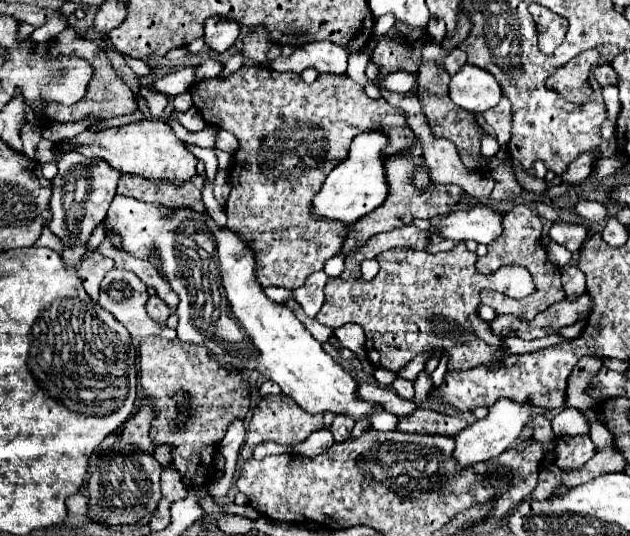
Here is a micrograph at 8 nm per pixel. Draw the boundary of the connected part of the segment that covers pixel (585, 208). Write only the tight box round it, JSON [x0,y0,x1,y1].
[576,201,608,223]

